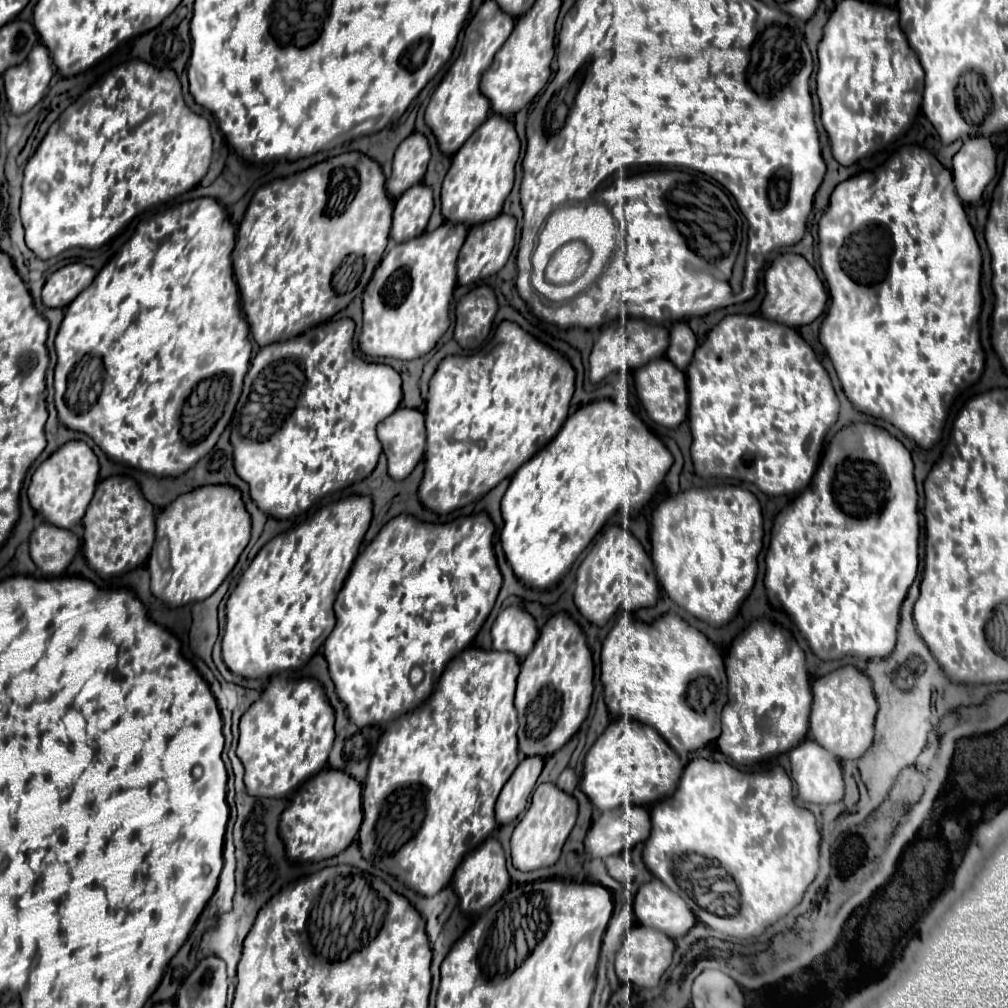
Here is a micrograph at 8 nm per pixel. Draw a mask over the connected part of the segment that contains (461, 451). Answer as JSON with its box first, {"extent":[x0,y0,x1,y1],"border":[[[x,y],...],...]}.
{"extent":[418,322,576,514],"border":[[[502,322],[486,348],[474,356],[448,356],[430,380],[426,400],[426,472],[418,496],[436,514],[450,514],[476,502],[542,450],[562,428],[574,394],[576,372],[556,350],[544,346],[514,322]]]}

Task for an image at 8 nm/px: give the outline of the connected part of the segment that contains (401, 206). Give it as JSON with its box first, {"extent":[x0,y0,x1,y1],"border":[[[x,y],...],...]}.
{"extent":[390,184,434,244],"border":[[[416,184],[406,190],[394,206],[394,222],[390,236],[400,244],[424,234],[434,210],[434,194],[426,184]]]}

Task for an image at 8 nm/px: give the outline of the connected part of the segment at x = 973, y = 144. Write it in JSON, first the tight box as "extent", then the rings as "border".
{"extent":[952,136,996,204],"border":[[[976,136],[964,140],[954,156],[952,174],[956,194],[964,204],[974,204],[982,198],[984,188],[996,176],[996,152],[988,138]]]}

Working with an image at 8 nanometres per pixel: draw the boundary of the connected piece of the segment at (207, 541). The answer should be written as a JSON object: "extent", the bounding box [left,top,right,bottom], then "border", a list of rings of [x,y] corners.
{"extent":[148,486,252,608],"border":[[[202,486],[178,496],[156,518],[156,542],[148,560],[152,594],[170,608],[212,596],[250,542],[252,522],[232,486]]]}

